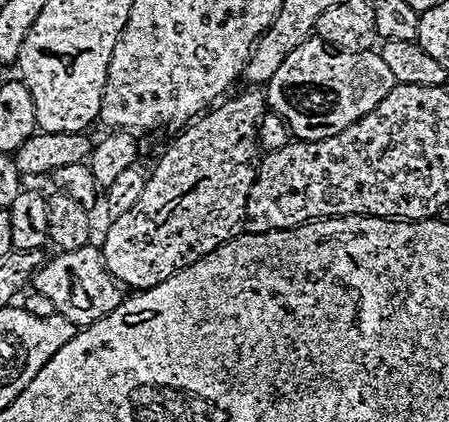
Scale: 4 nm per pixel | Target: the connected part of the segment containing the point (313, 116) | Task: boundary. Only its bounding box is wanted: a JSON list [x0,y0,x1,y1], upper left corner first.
[266,37,396,143]

